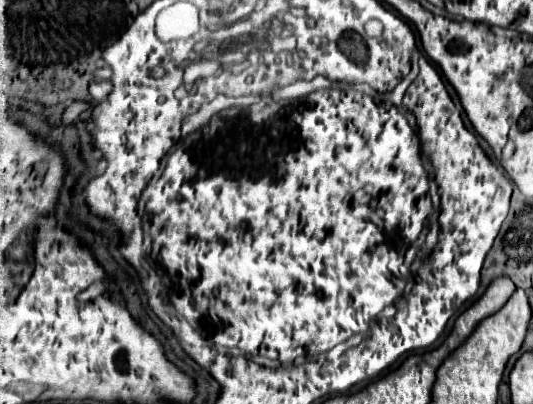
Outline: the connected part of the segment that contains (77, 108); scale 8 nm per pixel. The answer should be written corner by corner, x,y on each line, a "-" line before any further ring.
74,101
71,105
69,105
62,116
62,120
64,124
70,125
77,121
79,115
89,108
90,103
84,101

